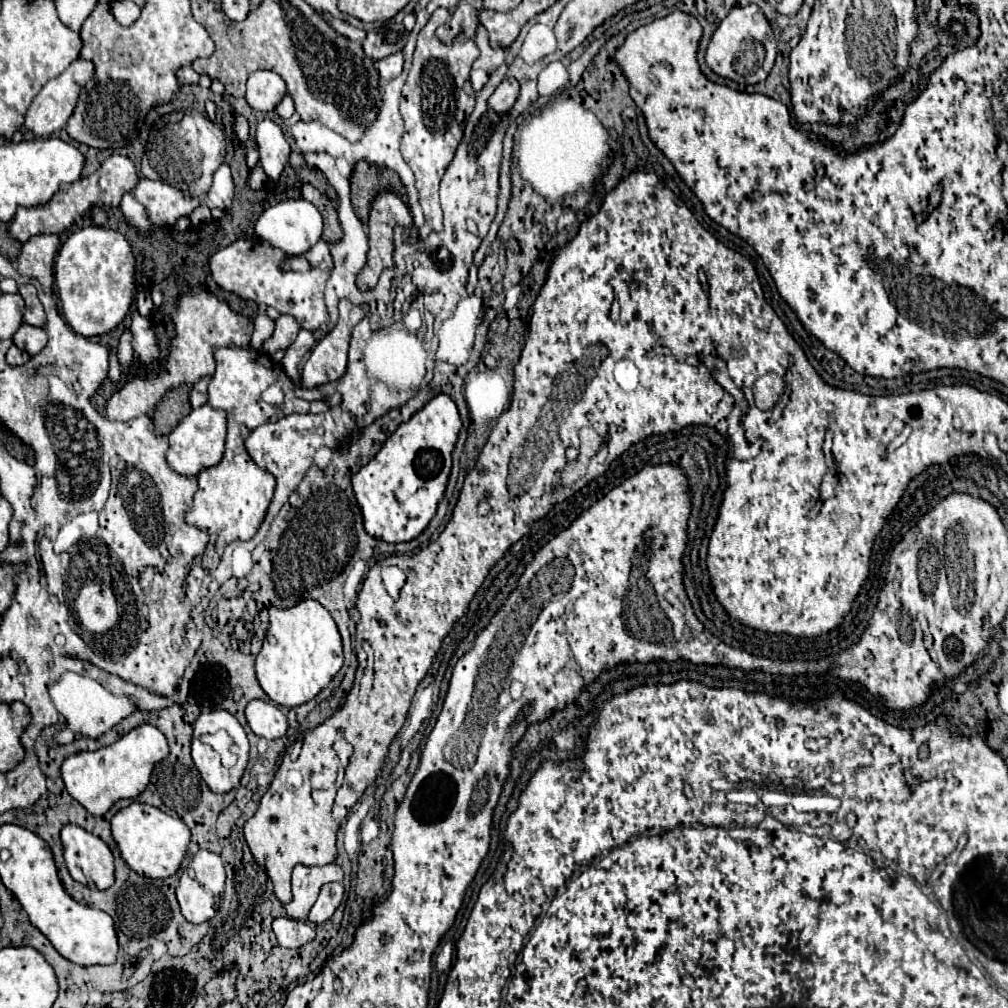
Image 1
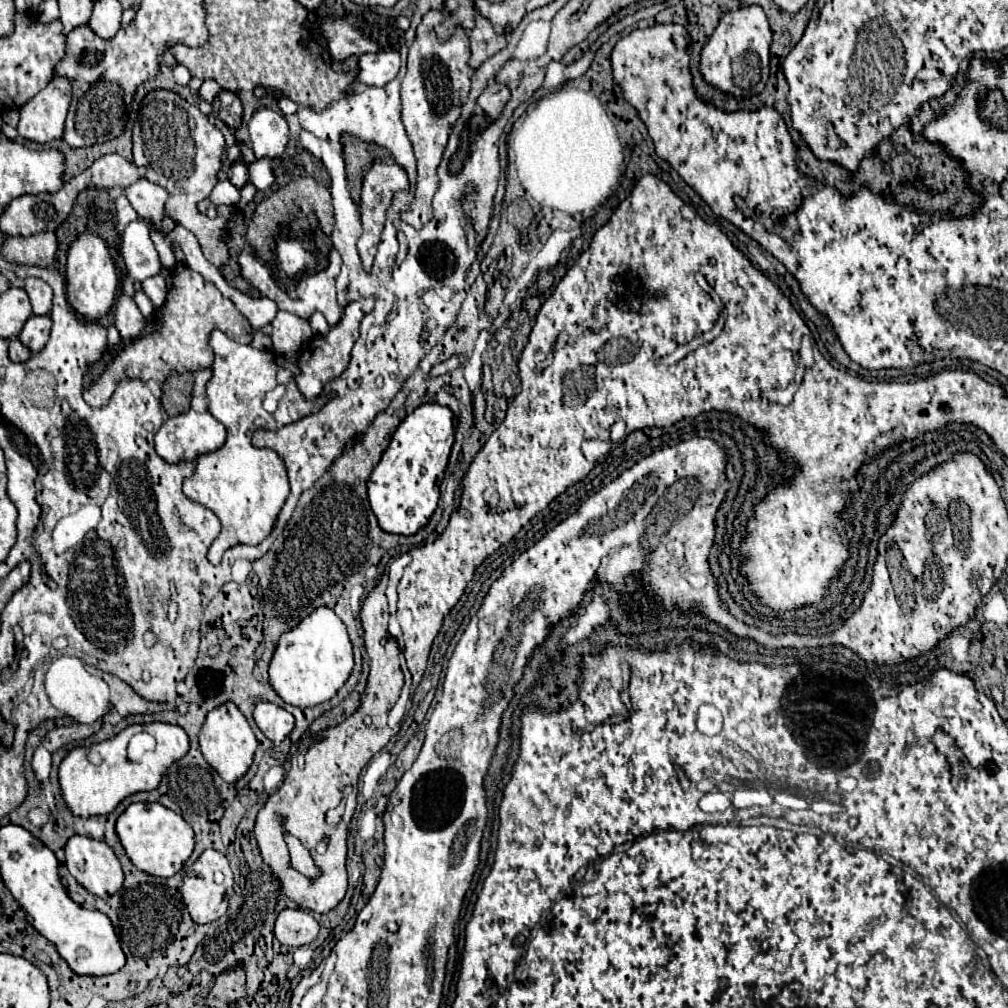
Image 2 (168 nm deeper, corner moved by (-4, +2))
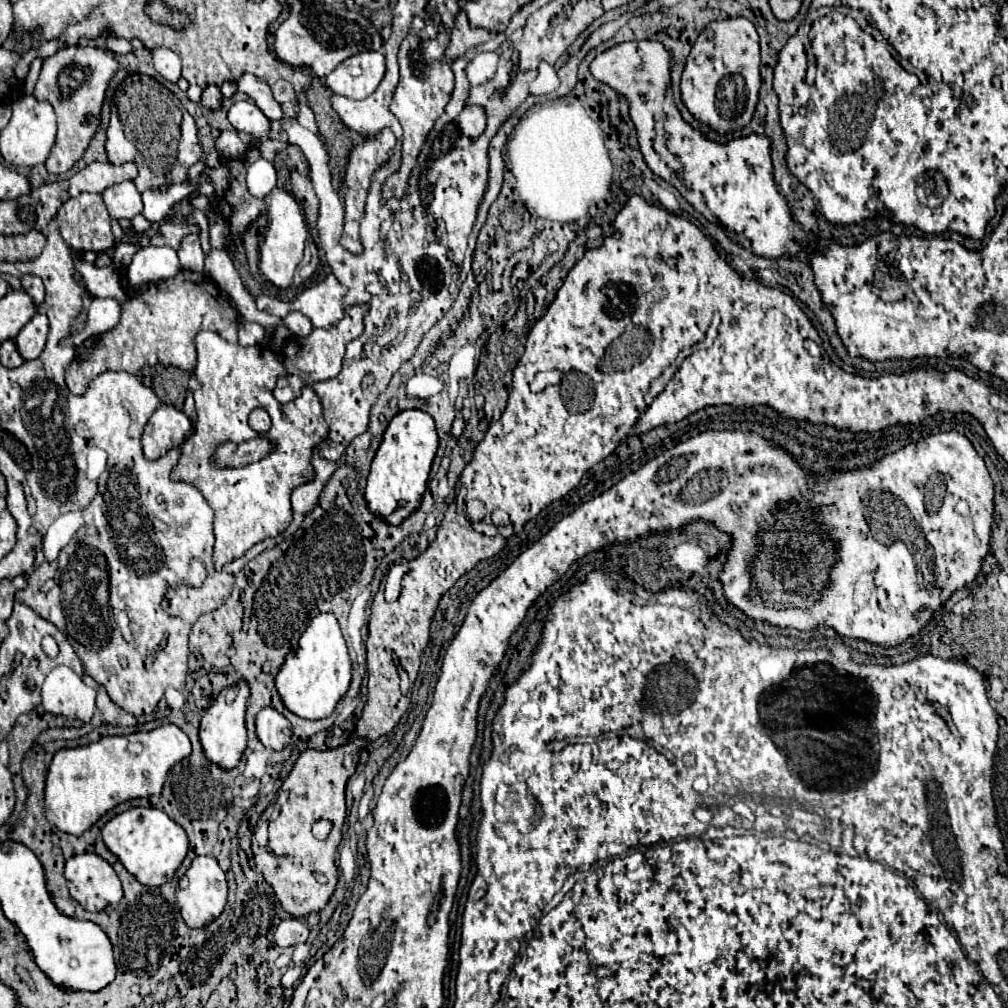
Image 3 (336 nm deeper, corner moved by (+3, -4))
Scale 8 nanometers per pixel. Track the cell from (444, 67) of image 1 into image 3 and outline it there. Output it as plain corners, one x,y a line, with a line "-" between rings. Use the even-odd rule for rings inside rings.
420,17
412,19
410,31
404,37
400,51
398,51
398,61
400,61
400,81
398,87
394,91
392,103
390,103
390,111
400,119
400,125
404,129
404,139
402,139
402,163
400,169
390,175
384,185
382,185
382,199
390,199
390,197
404,197
406,189
408,189
408,177
410,171
416,163
416,157
430,133
430,129
434,127
434,121
444,113
444,105
448,103
452,89
454,89
454,73
450,69
450,65
444,59
444,49
450,41
450,35
446,29
440,29
438,35
434,39
422,41
418,37
418,31
424,27
424,21

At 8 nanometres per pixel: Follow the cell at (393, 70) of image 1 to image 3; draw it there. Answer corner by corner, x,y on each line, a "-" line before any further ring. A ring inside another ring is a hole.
378,51
356,53
348,61
340,63
328,77
324,77
324,87
334,95
348,99
364,99
372,95
384,77
386,61

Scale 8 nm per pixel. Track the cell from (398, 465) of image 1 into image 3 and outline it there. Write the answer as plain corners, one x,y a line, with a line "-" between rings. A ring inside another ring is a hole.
408,409
398,413
388,423
388,429
382,435
382,443
370,467
366,483
366,503
370,511
374,515
384,517
392,525
400,525
420,505
436,449
438,449
436,425
428,413
420,409

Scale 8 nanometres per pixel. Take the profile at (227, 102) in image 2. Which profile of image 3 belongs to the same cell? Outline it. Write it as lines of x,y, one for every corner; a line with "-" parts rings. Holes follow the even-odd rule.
208,85
202,93
202,105
208,109
218,109
222,105
222,93
216,85

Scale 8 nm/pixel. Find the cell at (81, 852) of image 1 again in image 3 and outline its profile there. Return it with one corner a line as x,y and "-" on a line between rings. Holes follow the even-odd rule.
82,853
68,859
64,877
72,899
86,911
114,909
122,899
122,885
116,871
96,853

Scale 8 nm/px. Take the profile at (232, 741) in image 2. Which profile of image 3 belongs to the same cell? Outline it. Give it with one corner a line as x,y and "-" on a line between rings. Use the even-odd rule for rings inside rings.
238,681
236,685
224,687
216,701
210,705
206,715
202,717
200,723
200,741
204,747
206,757
220,765
222,769
234,769
246,749
246,705
250,699
250,689
246,681

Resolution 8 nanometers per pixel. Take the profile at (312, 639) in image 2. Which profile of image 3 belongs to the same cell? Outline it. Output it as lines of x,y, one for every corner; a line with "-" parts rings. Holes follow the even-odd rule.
320,613
312,619
300,637
298,651
290,653
276,677
276,689
288,711
302,719
330,717
336,703
346,695
352,679
352,661
340,625
332,613

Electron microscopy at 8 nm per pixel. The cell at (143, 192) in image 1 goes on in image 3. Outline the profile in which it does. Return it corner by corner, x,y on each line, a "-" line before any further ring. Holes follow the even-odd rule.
132,181
116,183
102,191
104,205
108,207
110,217
114,219
132,219
134,215
142,213
142,197

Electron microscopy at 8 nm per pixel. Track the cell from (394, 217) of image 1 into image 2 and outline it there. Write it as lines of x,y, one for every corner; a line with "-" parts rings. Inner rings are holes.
393,161
393,165
391,163
373,163
363,177
363,193
361,193
361,205
359,205
361,207
361,221
363,221
363,235
357,243
357,249
363,259
365,271
371,271
371,265
373,265
373,259
377,253
377,245
379,245
379,237
385,227
385,213
391,207
393,195
397,191
409,191
405,169
401,165
397,165
395,161

